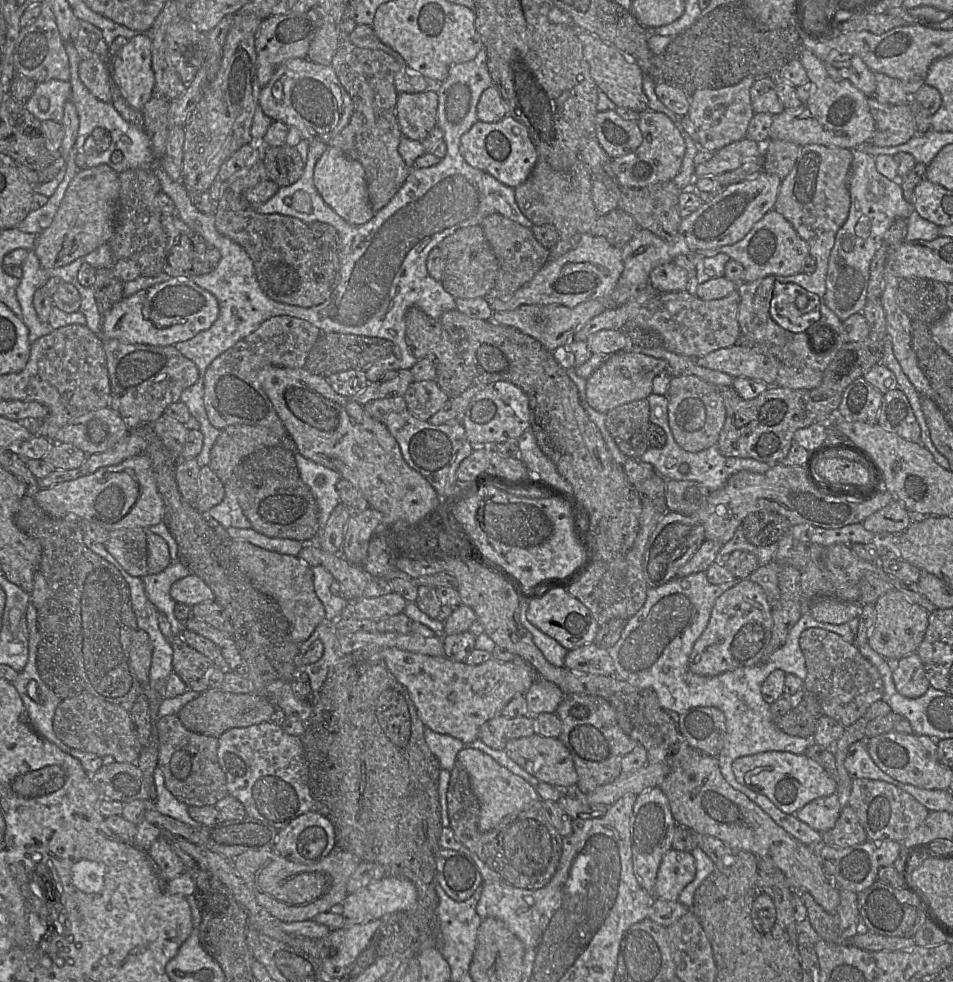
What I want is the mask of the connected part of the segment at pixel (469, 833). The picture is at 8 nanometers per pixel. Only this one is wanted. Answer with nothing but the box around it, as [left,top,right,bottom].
[447,761,563,890]

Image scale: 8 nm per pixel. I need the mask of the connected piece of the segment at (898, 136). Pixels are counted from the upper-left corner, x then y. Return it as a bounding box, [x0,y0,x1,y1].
[868,97,917,146]

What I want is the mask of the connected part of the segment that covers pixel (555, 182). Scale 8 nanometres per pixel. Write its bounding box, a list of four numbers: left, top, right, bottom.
[514,159,598,260]

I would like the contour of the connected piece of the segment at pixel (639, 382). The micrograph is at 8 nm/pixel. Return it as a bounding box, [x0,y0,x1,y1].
[586,350,668,414]

